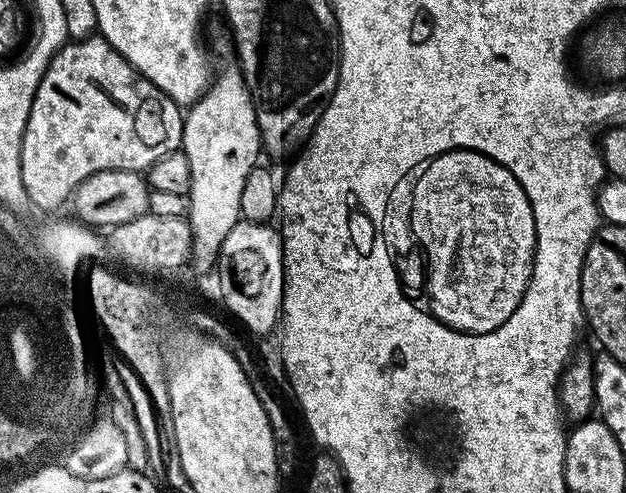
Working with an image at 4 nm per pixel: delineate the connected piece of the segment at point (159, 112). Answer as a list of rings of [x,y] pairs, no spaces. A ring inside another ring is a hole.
[[[93,35],[81,41],[69,40],[48,64],[42,83],[30,107],[30,119],[22,135],[20,170],[26,195],[40,209],[60,209],[69,204],[76,189],[96,172],[126,171],[143,174],[162,155],[184,144],[184,113],[150,79],[146,79],[105,37]]]

